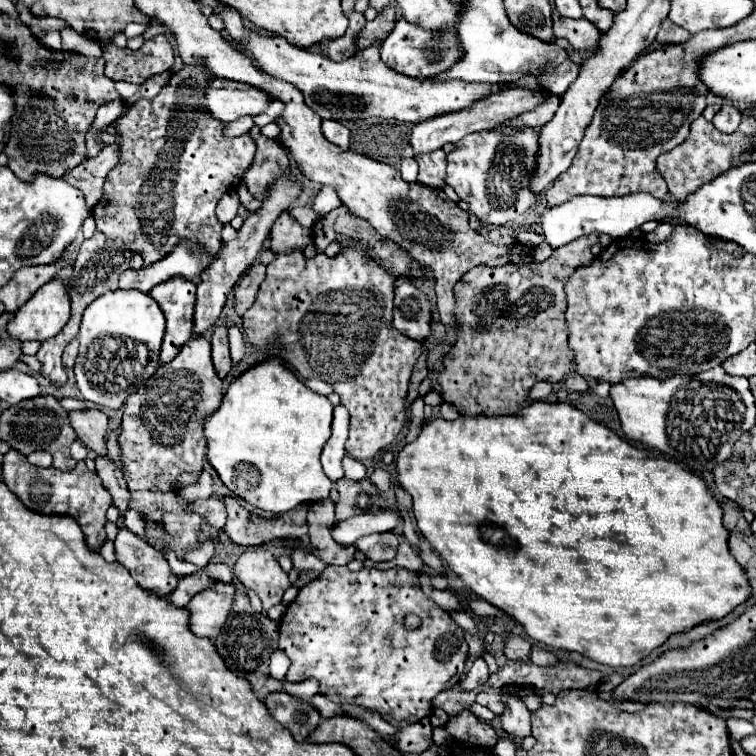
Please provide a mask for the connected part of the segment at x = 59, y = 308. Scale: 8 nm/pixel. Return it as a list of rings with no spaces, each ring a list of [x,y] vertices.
[[[51,279],[31,301],[15,311],[7,333],[15,341],[47,341],[55,337],[69,321],[69,293],[61,279]]]

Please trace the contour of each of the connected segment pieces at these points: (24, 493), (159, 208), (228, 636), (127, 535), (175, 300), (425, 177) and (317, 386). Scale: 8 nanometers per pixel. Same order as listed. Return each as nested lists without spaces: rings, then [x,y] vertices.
[[[13,449],[3,459],[3,483],[9,487],[11,493],[19,497],[19,501],[37,513],[43,515],[69,515],[73,517],[85,535],[85,543],[91,551],[99,551],[101,545],[107,541],[105,537],[105,511],[111,507],[111,495],[101,485],[97,473],[91,473],[87,465],[81,461],[73,471],[61,473],[55,467],[35,467],[25,461],[21,453],[15,453]]]
[[[149,99],[135,103],[125,115],[115,121],[119,133],[119,165],[111,169],[103,185],[103,197],[99,201],[99,211],[93,209],[97,231],[107,237],[115,235],[125,241],[125,245],[143,257],[143,265],[149,267],[159,259],[167,257],[177,241],[199,243],[209,255],[217,255],[221,249],[221,223],[215,217],[215,205],[223,193],[235,189],[245,171],[253,163],[255,141],[249,135],[235,139],[223,137],[223,123],[213,119],[207,111],[177,111],[165,107],[153,107]]]
[[[235,591],[235,601],[227,617],[227,625],[221,629],[219,637],[213,639],[213,645],[223,657],[225,665],[237,677],[243,677],[251,683],[251,689],[259,699],[265,699],[269,693],[283,689],[283,685],[269,675],[269,657],[277,649],[277,641],[279,641],[279,623],[253,611],[249,597],[243,591]]]
[[[121,529],[115,539],[115,555],[121,565],[129,569],[143,589],[149,593],[159,593],[159,597],[167,597],[175,591],[179,577],[173,575],[167,559],[161,551],[145,543],[141,537],[133,535],[127,529]]]
[[[171,277],[169,281],[155,285],[149,295],[163,309],[167,327],[159,353],[159,361],[173,361],[179,349],[195,335],[193,333],[193,307],[195,307],[195,285],[185,277]]]
[[[433,151],[433,153],[423,153],[415,155],[419,163],[419,175],[417,183],[429,185],[433,189],[443,189],[445,187],[445,151]]]
[[[311,377],[311,379],[303,379],[303,383],[305,383],[307,387],[311,387],[313,391],[321,393],[321,395],[331,395],[331,393],[333,393],[333,387],[331,387],[329,383],[321,381],[321,379],[315,379],[315,377]]]

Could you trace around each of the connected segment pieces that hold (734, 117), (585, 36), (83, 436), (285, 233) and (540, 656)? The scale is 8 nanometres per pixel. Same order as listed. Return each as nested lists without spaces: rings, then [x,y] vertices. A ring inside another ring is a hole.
[[[723,105],[719,109],[719,113],[713,117],[713,125],[721,131],[721,133],[733,133],[741,123],[741,111],[733,105]]]
[[[553,11],[553,35],[567,39],[571,47],[579,53],[595,51],[601,37],[595,25],[591,25],[587,19],[569,19],[561,17],[555,11]]]
[[[73,411],[69,413],[71,427],[85,447],[89,447],[97,457],[107,455],[107,415],[101,411]]]
[[[283,211],[273,229],[271,229],[271,251],[273,253],[291,253],[295,247],[307,247],[313,243],[313,235],[309,229],[301,227],[287,211]]]
[[[533,645],[531,647],[531,661],[537,663],[537,665],[541,665],[541,667],[547,667],[547,665],[555,665],[557,663],[557,657],[553,653],[549,653],[549,651]]]

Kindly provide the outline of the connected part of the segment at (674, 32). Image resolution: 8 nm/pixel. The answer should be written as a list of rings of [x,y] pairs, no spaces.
[[[669,19],[663,21],[663,25],[659,27],[659,33],[657,33],[657,41],[661,45],[667,45],[667,43],[679,43],[679,41],[685,41],[687,37],[691,37],[687,31],[679,29],[679,25],[673,25]]]

